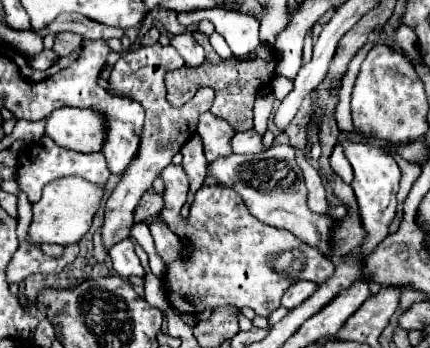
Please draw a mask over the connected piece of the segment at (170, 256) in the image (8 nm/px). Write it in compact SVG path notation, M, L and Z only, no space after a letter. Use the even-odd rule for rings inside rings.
M162 221L152 223L150 231L152 231L152 237L156 241L158 255L162 257L164 265L168 267L172 261L176 261L180 257L180 241L178 241L178 237Z

